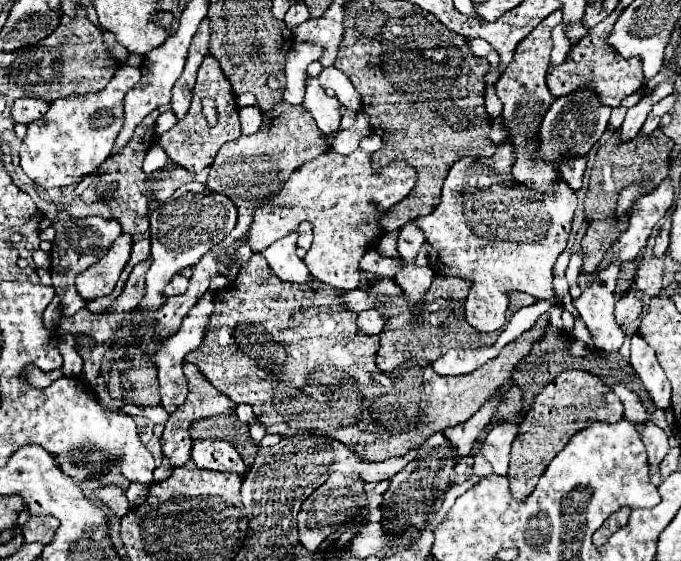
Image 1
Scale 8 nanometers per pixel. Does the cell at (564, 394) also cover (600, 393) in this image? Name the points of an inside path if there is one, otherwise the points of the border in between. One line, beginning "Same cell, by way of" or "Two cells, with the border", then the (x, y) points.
Same cell, by way of (584, 397)

